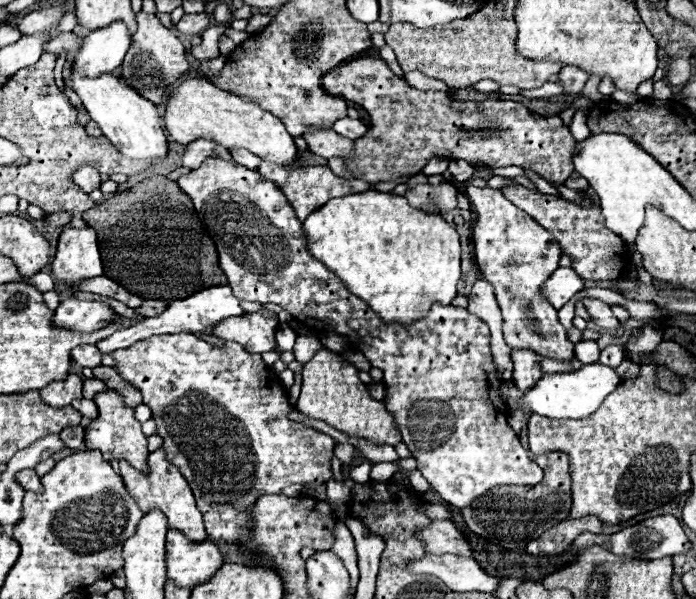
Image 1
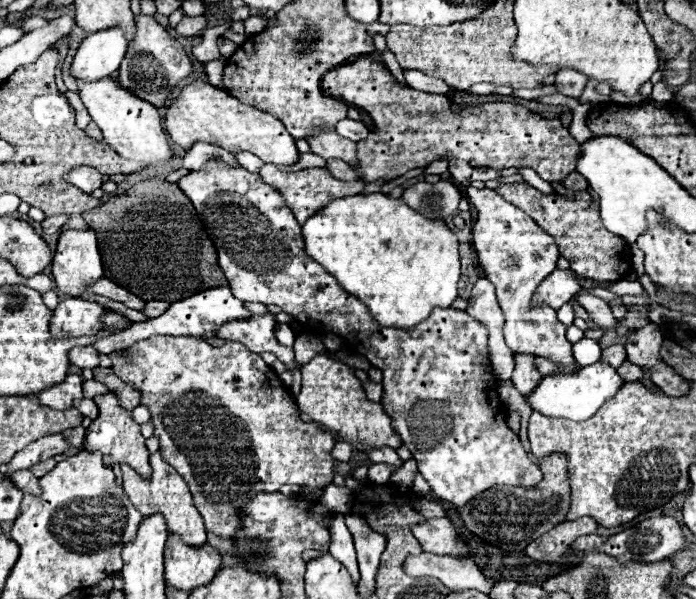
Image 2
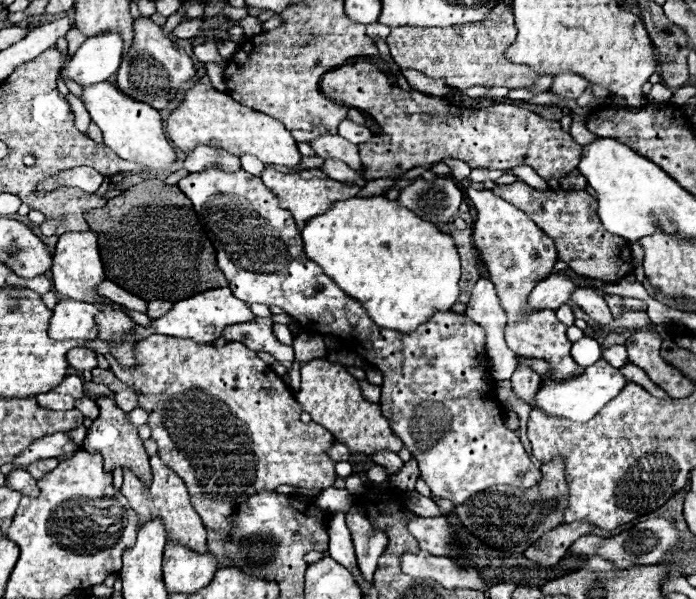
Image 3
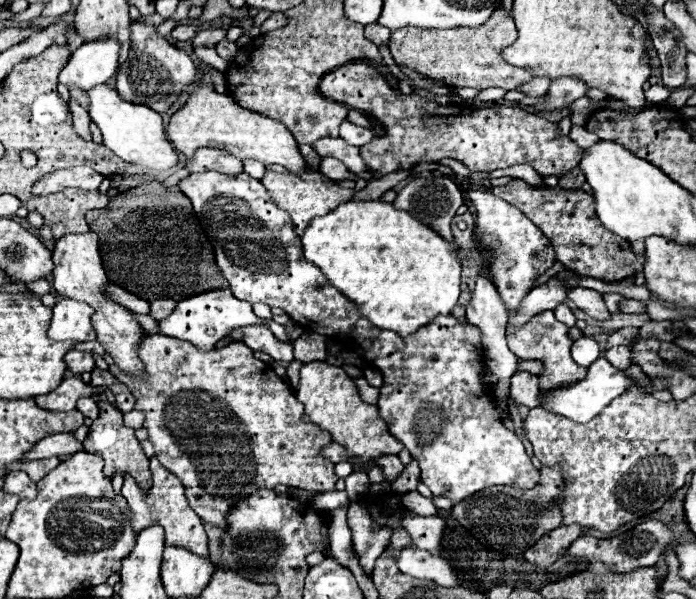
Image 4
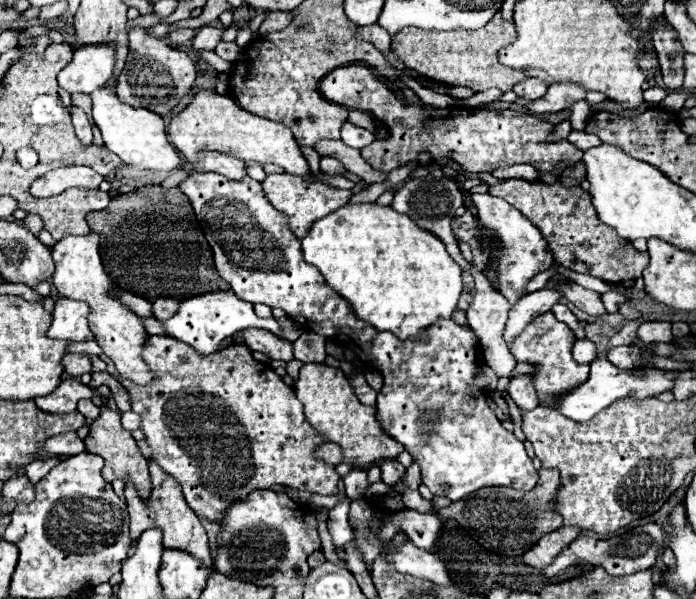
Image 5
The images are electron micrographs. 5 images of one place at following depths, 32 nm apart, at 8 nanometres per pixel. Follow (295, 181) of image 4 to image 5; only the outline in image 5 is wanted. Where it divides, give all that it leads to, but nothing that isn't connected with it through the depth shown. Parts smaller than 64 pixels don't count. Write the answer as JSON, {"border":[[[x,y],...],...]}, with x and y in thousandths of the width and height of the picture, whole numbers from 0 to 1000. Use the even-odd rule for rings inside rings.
{"border":[[[385,290],[382,301],[376,304],[388,337],[408,357],[414,357],[417,364],[417,384],[434,401],[440,394],[440,387],[445,384],[448,371],[480,354],[483,347],[494,344],[506,321],[503,317],[491,317],[491,314],[477,314],[466,304],[460,304],[457,294],[445,294],[443,301],[437,301],[434,294],[420,294],[420,290]]]}

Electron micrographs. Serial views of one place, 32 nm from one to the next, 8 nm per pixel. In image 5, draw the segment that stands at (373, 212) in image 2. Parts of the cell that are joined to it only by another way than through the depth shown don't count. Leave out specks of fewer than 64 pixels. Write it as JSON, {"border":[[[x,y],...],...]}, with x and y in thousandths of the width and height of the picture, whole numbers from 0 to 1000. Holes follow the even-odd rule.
{"border":[[[540,337],[494,341],[483,354],[457,364],[434,397],[434,424],[437,434],[451,441],[468,471],[506,508],[517,534],[526,534],[543,551],[560,551],[575,568],[601,561],[629,531],[647,531],[664,487],[664,447],[652,441],[641,411],[621,387],[601,381],[589,361],[560,344],[543,344]]]}

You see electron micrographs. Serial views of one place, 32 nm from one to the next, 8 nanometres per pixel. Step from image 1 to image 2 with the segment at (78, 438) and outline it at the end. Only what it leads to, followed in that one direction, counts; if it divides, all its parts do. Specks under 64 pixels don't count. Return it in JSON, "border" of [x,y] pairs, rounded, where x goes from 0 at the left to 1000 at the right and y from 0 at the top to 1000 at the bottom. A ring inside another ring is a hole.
{"border":[[[116,710],[93,718],[89,726],[106,748],[116,748],[122,733],[124,716]]]}

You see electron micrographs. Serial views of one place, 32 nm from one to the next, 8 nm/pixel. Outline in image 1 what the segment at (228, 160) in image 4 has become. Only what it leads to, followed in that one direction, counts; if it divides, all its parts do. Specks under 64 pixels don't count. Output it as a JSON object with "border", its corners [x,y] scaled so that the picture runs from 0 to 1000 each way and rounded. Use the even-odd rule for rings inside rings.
{"border":[[[284,230],[284,234],[279,234],[279,237],[273,237],[267,244],[261,267],[264,267],[267,280],[279,284],[279,280],[284,280],[302,260],[333,267],[333,260],[330,260],[330,254],[325,247],[319,247],[316,240],[307,240],[305,234],[290,234],[290,230]]]}

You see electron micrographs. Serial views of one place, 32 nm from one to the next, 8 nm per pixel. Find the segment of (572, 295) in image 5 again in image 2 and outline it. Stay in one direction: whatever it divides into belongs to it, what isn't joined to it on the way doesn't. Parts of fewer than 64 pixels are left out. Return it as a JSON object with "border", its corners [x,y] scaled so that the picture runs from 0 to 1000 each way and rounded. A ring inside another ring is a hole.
{"border":[[[833,484],[828,491],[828,504],[833,504],[842,514],[842,521],[848,524],[848,534],[856,538],[862,548],[885,548],[888,544],[888,534],[879,528],[876,511],[868,501],[845,491],[845,484]]]}

